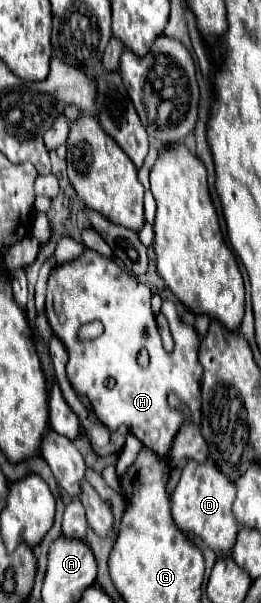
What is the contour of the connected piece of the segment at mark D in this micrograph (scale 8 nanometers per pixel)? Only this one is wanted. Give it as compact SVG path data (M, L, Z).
M191 460L183 468L181 480L171 494L171 516L181 532L199 536L217 554L227 554L233 548L239 532L239 524L231 514L233 500L235 500L235 484L227 480L227 476L219 474L219 470L215 470L215 464L211 460L207 460L205 464Z

